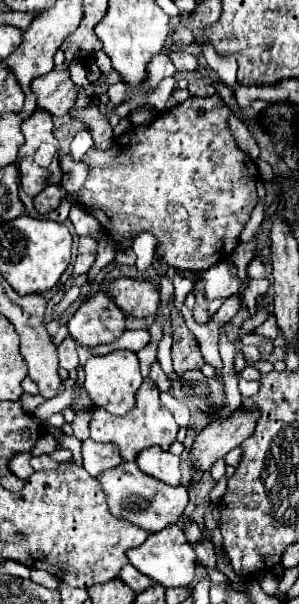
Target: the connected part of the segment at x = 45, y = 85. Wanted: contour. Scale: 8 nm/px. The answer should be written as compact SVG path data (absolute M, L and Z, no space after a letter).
M52 70L46 76L38 76L32 82L32 90L38 100L38 108L50 112L52 116L68 114L78 96L78 86L70 80L68 70Z

